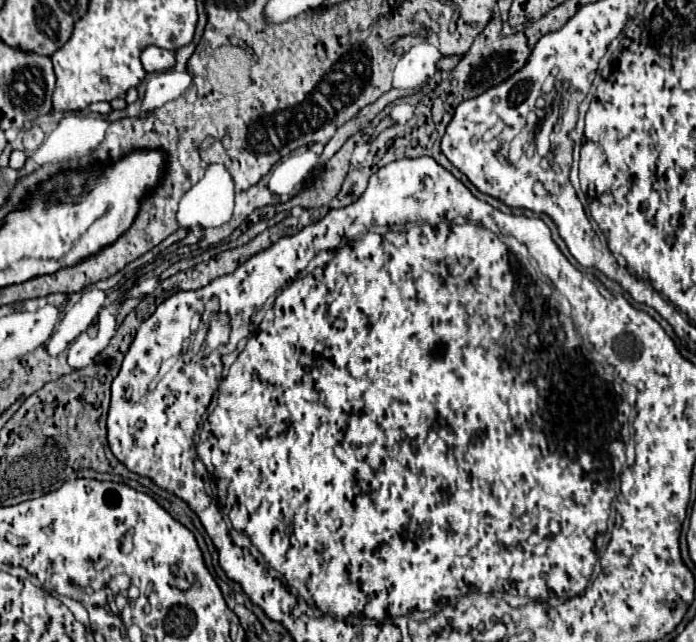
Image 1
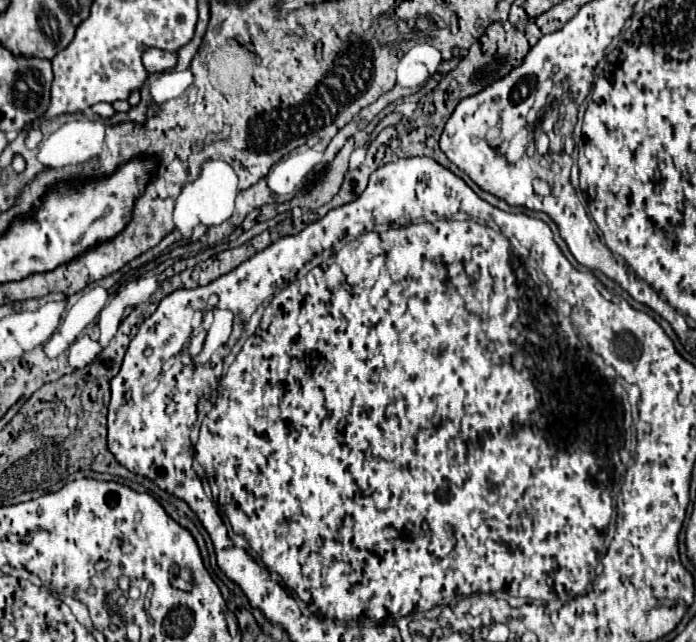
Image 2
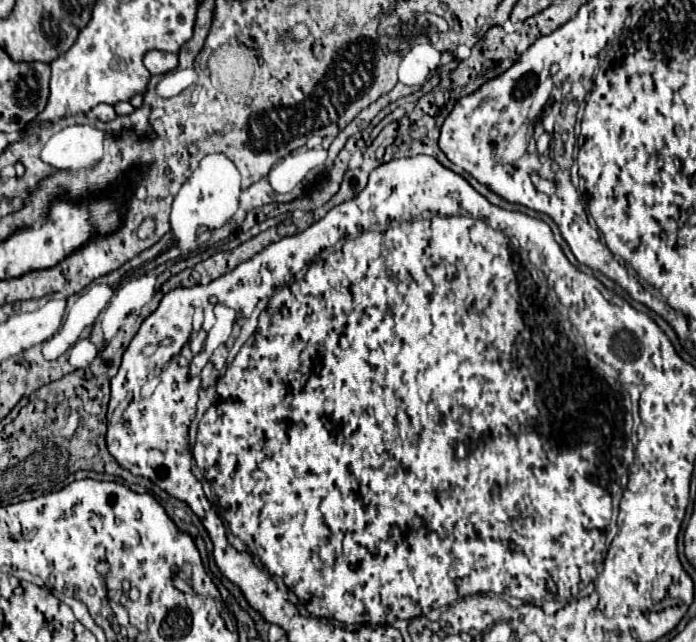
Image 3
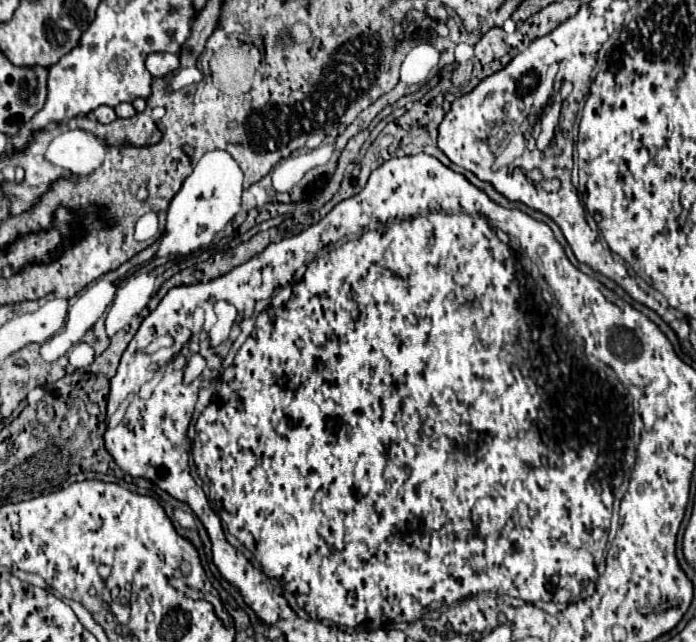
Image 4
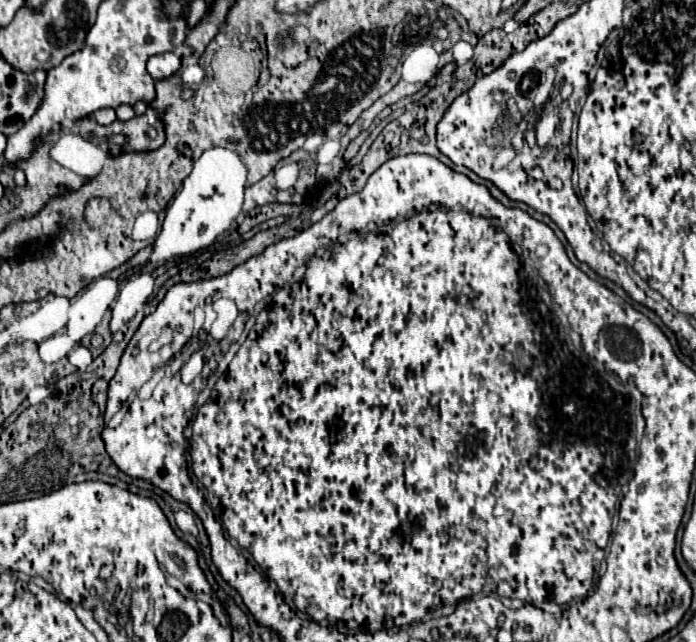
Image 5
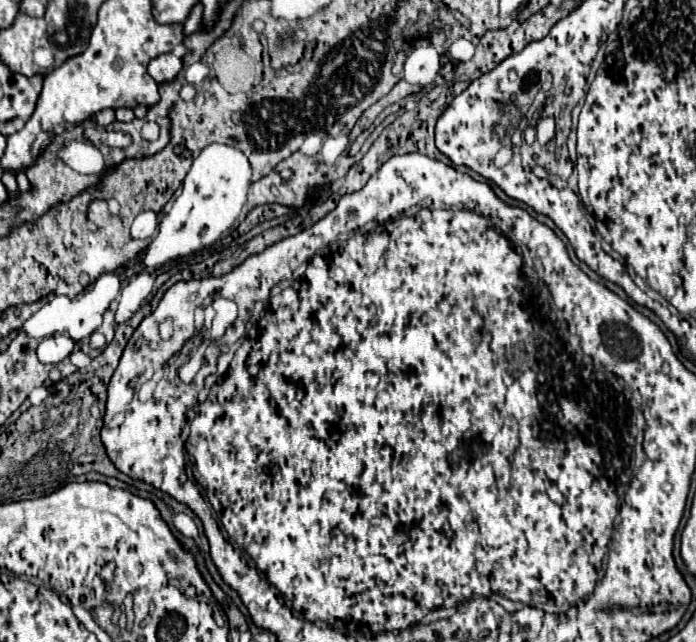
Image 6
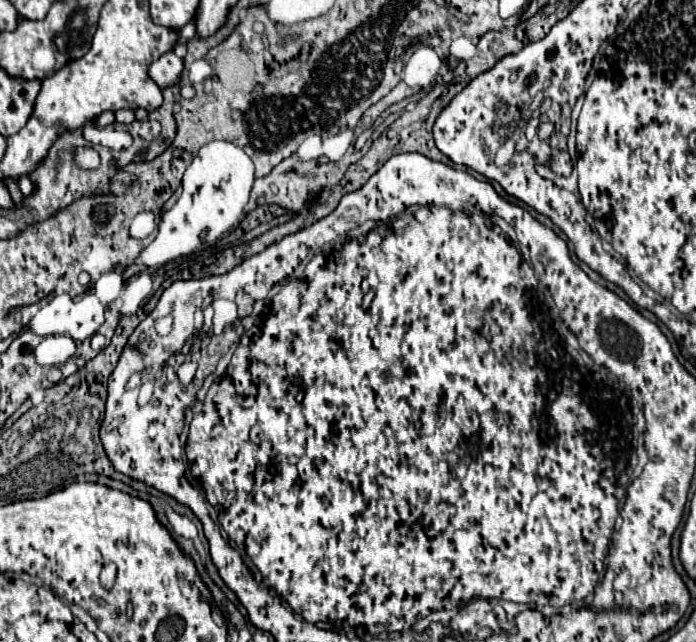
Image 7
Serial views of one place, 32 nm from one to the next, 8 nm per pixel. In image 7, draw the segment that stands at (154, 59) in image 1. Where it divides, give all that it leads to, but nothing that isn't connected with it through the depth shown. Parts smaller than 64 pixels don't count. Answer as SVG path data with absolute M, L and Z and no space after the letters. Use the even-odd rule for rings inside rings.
M168 52L150 64L148 74L160 88L166 88L180 80L182 68L184 68L182 60L174 52Z

